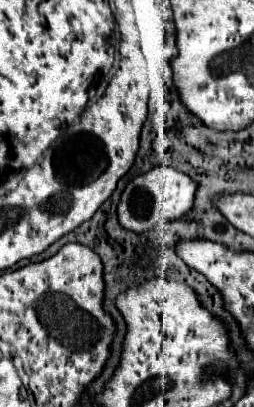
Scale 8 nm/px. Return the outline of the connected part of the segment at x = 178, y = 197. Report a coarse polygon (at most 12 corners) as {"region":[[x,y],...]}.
{"region":[[168,166],[124,188],[118,220],[150,230],[192,208],[196,184]]}

